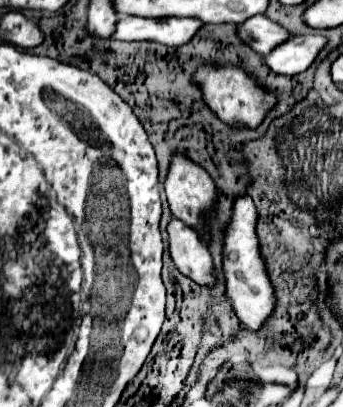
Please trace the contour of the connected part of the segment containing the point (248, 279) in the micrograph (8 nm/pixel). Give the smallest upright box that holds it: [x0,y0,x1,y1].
[223,195,275,331]

